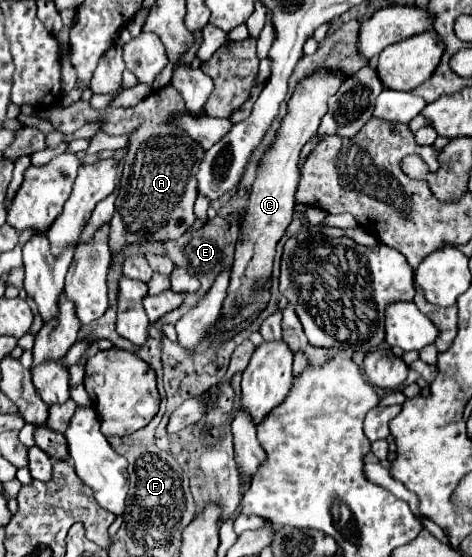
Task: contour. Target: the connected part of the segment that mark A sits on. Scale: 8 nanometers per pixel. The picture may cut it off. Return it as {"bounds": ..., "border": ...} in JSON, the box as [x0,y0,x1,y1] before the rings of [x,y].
{"bounds":[37,85,205,253],"border":[[[167,85],[159,91],[153,91],[147,99],[127,109],[107,107],[97,111],[89,105],[89,101],[79,99],[69,107],[51,105],[41,109],[37,115],[51,121],[53,127],[65,135],[73,135],[85,123],[97,119],[105,121],[99,132],[114,136],[129,135],[123,177],[111,219],[111,253],[119,253],[125,243],[135,243],[137,239],[179,239],[195,223],[193,205],[197,197],[197,171],[201,159],[205,157],[205,149],[173,123],[177,115],[191,115],[175,87]]]}

